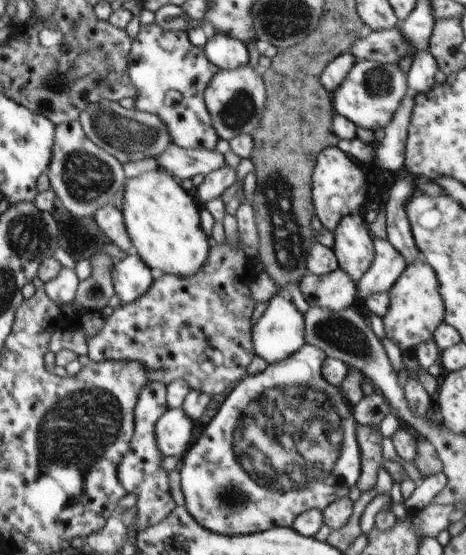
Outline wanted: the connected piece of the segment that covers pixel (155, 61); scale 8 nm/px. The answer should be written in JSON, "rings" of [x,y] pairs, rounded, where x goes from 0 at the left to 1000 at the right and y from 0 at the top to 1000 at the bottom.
{"rings":[[[339,43],[303,45],[275,92],[275,142],[294,164],[290,196],[335,205],[361,231],[369,258],[395,268],[459,270],[472,250],[455,225],[455,213],[440,187],[438,166],[446,148],[474,124],[444,103],[433,83],[416,83],[401,56],[356,56]]]}

